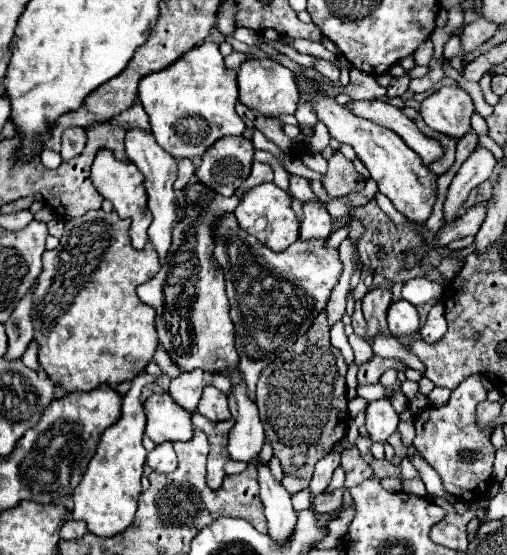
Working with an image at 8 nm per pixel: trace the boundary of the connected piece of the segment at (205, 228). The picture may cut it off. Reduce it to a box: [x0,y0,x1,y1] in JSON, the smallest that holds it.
[137,182,239,374]

